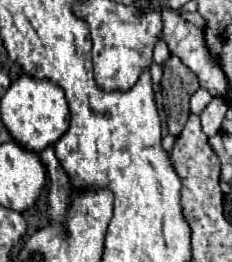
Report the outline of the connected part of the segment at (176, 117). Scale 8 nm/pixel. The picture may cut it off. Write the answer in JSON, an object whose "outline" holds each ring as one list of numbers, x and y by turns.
{"outline":[[170,57,164,65,162,77,162,105,166,111,166,127,172,137,176,137,184,123,188,121,190,97,200,89,198,77,182,65,178,57]]}

